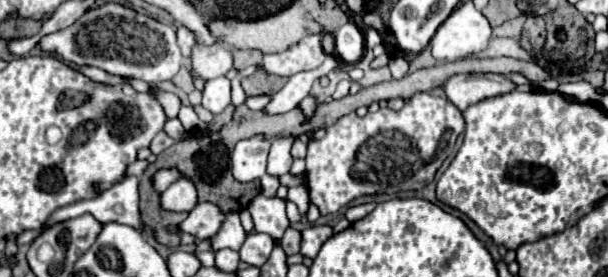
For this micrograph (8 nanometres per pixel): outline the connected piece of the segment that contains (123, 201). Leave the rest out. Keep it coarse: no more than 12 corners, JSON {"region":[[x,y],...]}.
{"region":[[127,177],[95,199],[65,205],[37,231],[17,235],[17,245],[45,229],[91,213],[101,223],[143,227],[137,177]]}

